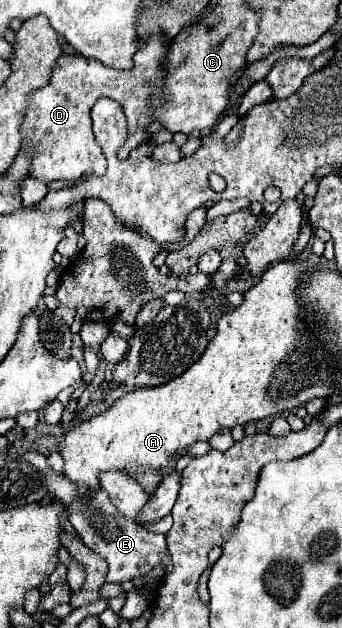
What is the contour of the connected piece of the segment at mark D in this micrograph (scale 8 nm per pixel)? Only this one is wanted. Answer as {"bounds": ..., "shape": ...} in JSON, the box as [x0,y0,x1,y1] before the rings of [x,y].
{"bounds":[22,35,168,183],"shape":[[[154,35],[148,41],[140,41],[140,51],[134,55],[134,67],[128,71],[118,71],[114,67],[98,65],[98,61],[86,59],[82,55],[62,55],[52,71],[50,83],[46,87],[30,93],[30,97],[28,97],[26,121],[22,125],[22,133],[24,133],[24,147],[32,151],[30,175],[38,181],[50,183],[50,181],[80,181],[86,175],[102,175],[106,171],[106,157],[92,133],[92,119],[90,119],[90,111],[92,111],[94,103],[102,97],[114,99],[128,111],[128,137],[126,137],[126,143],[118,151],[118,159],[126,159],[134,147],[148,141],[150,135],[144,131],[144,127],[148,125],[148,117],[146,117],[148,109],[146,107],[150,107],[150,91],[148,91],[146,83],[162,77],[162,63],[164,63],[166,51],[168,51],[166,41],[160,35]]]}

